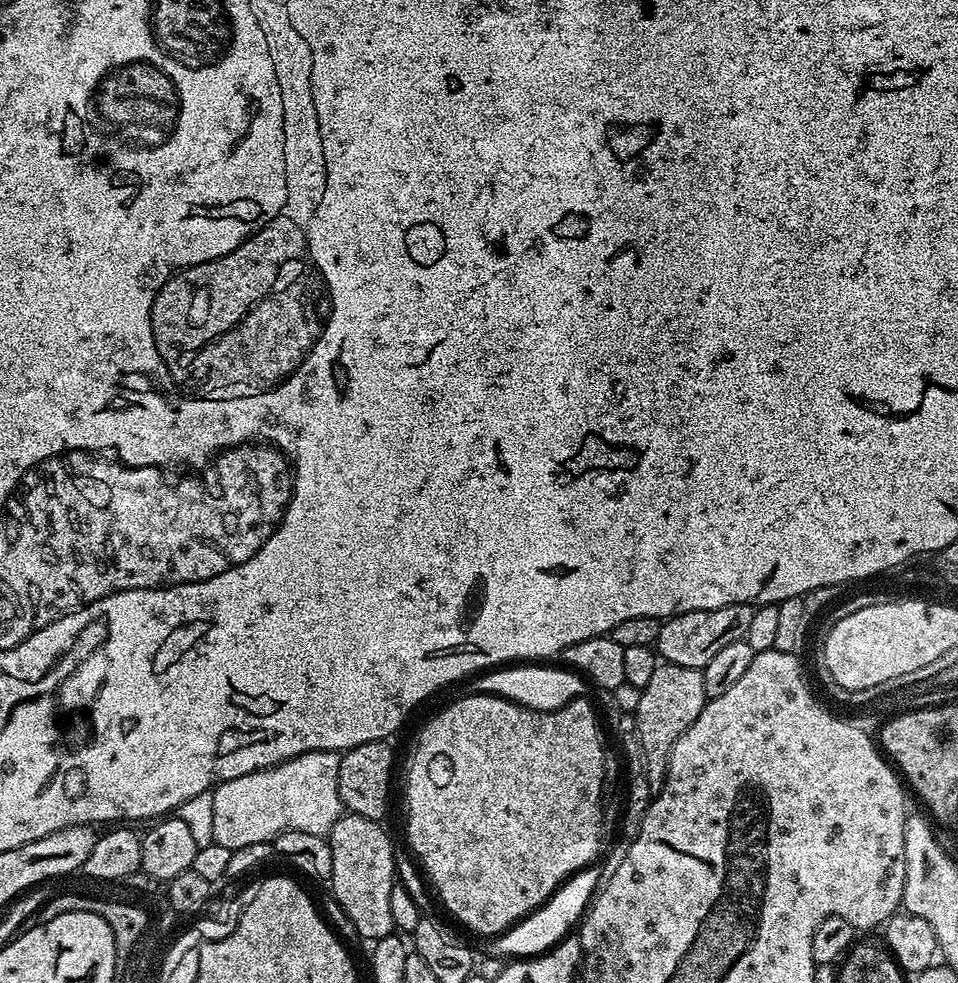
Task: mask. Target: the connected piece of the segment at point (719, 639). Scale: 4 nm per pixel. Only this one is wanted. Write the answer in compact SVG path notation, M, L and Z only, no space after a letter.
M731 604L714 610L694 610L679 612L676 616L667 617L660 625L660 633L654 648L659 659L674 666L690 666L701 670L730 642L744 639L746 630L750 630L750 618L754 608L751 604Z

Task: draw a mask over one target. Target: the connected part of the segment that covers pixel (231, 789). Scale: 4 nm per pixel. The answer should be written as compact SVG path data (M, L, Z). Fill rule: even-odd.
M307 752L242 778L230 778L211 789L212 836L218 846L233 850L267 844L281 832L305 832L327 837L345 811L338 794L339 752Z

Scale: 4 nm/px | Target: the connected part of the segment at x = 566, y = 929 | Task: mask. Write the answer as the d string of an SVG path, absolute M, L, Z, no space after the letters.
M588 867L571 876L557 888L535 911L529 913L492 941L486 948L489 955L508 958L531 958L554 948L579 923L587 911L600 882L595 867Z

